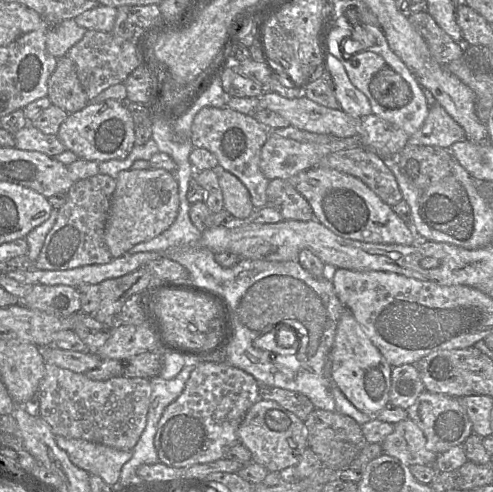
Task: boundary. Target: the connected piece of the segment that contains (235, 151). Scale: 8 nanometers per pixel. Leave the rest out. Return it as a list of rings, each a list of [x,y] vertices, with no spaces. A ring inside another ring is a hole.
[[[204,107],[192,124],[193,148],[204,148],[218,160],[220,167],[236,176],[248,190],[254,209],[267,204],[266,190],[270,181],[260,169],[261,150],[270,135],[270,130],[254,116],[226,108]]]

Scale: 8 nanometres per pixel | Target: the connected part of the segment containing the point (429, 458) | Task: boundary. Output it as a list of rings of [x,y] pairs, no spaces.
[[[406,418],[394,424],[394,430],[381,443],[383,454],[392,456],[407,466],[433,466],[438,454],[428,448],[428,442],[417,424]]]

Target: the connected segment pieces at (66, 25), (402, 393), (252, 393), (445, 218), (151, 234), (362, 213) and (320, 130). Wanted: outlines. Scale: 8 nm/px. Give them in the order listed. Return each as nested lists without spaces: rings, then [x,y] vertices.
[[[68,19],[59,24],[49,24],[47,27],[46,49],[49,54],[59,59],[77,44],[85,35],[87,29],[80,27],[74,19]]]
[[[414,364],[392,368],[389,402],[407,410],[425,390],[420,373]]]
[[[226,362],[198,363],[191,372],[183,392],[166,407],[158,423],[154,445],[160,463],[174,468],[186,468],[223,459],[227,450],[239,442],[237,430],[248,410],[260,399],[260,384],[247,372]]]
[[[407,144],[398,154],[398,166],[419,192],[419,214],[424,223],[459,240],[468,239],[474,227],[473,209],[465,188],[453,175],[453,156],[448,149]]]
[[[164,169],[119,172],[104,230],[104,239],[113,258],[122,257],[136,244],[149,241],[170,228],[179,207],[178,182],[172,172]]]
[[[313,167],[288,180],[308,201],[314,217],[343,238],[367,243],[412,245],[418,237],[413,226],[405,223],[364,182],[327,167]]]
[[[265,90],[259,99],[261,109],[278,113],[300,130],[341,138],[359,135],[360,118],[354,118],[342,109],[322,106],[304,95],[289,99]]]

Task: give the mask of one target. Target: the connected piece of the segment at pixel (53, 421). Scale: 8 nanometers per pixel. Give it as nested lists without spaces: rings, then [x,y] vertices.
[[[45,364],[44,376],[38,387],[40,417],[50,426],[54,435],[132,451],[146,427],[151,394],[150,379],[119,376],[107,381],[93,381],[85,374],[75,373],[54,364]]]

